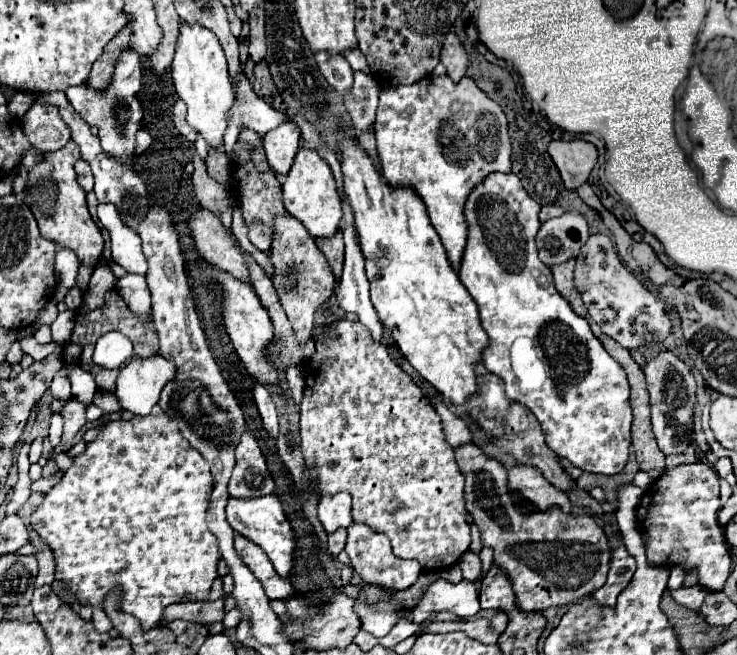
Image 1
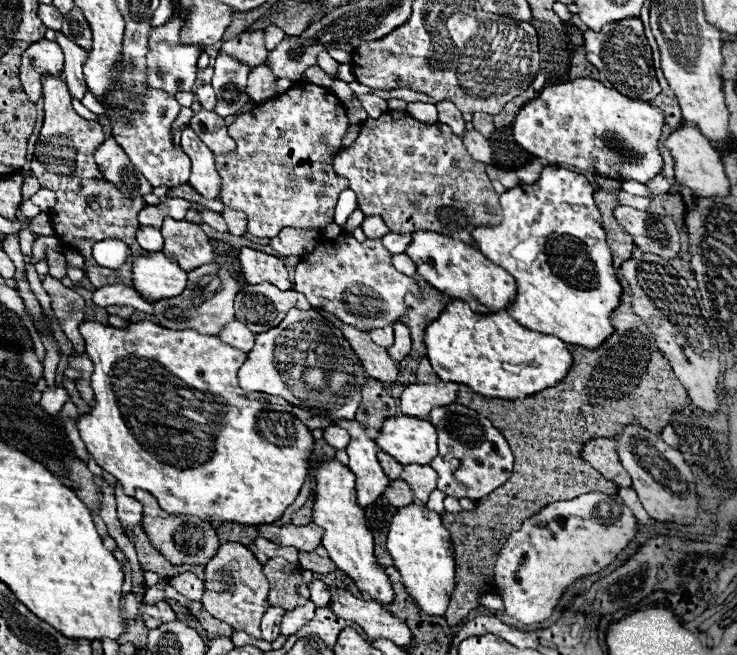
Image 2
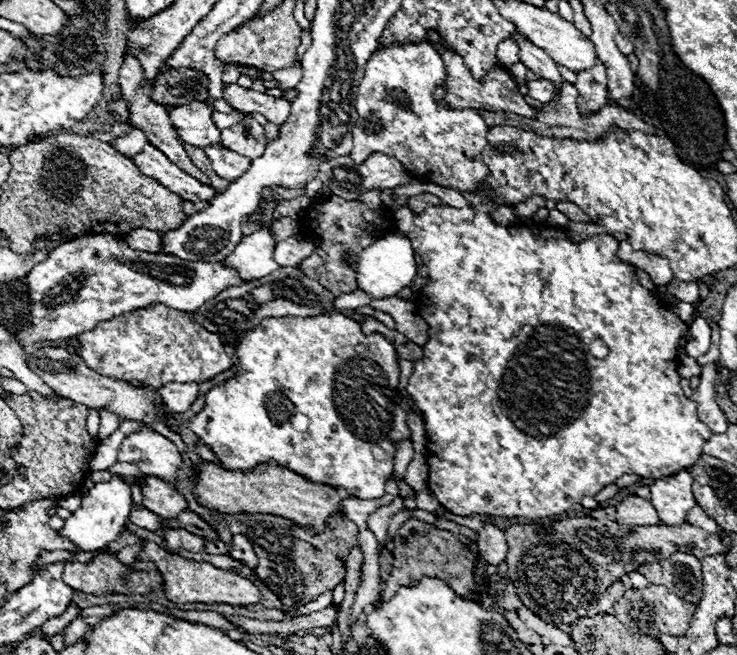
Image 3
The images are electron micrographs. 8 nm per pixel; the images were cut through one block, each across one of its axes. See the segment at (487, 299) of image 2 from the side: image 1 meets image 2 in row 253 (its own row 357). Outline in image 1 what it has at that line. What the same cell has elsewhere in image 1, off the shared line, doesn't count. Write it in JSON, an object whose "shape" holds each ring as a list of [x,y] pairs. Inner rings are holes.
{"shape":[[[350,134],[342,138],[338,148],[338,158],[342,168],[342,180],[344,180],[342,196],[350,202],[350,208],[354,212],[354,228],[364,258],[390,260],[386,264],[376,264],[376,262],[366,264],[366,276],[370,282],[370,300],[378,312],[380,322],[388,326],[386,330],[394,338],[398,350],[412,364],[412,368],[424,380],[428,380],[444,398],[450,398],[452,404],[464,406],[464,400],[470,394],[474,394],[478,388],[474,364],[480,362],[482,348],[488,344],[488,336],[480,326],[476,302],[460,282],[458,272],[452,268],[448,254],[428,220],[422,198],[412,188],[390,186],[382,176],[382,172],[374,166],[368,152]]]}

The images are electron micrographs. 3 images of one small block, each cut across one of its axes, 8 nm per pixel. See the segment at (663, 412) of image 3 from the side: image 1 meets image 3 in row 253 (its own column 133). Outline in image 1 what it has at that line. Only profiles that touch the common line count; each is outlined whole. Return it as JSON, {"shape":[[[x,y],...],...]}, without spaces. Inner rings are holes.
{"shape":[[[154,406],[148,416],[134,416],[132,420],[112,420],[112,422],[108,422],[102,428],[102,432],[92,442],[86,444],[86,452],[74,458],[74,466],[62,476],[62,480],[46,494],[40,508],[30,516],[30,524],[48,542],[48,546],[54,552],[56,578],[66,582],[70,586],[70,590],[80,596],[82,602],[90,602],[92,606],[102,606],[104,594],[110,592],[114,586],[122,586],[122,590],[124,590],[124,598],[120,602],[122,612],[128,612],[134,618],[138,618],[140,624],[142,624],[142,630],[150,630],[160,622],[160,608],[178,602],[178,598],[184,596],[184,594],[194,596],[198,602],[208,600],[210,586],[218,578],[218,572],[216,572],[216,564],[220,560],[218,540],[206,528],[206,508],[208,508],[210,490],[212,490],[212,476],[210,476],[208,462],[202,458],[202,454],[198,450],[194,450],[188,444],[188,440],[182,438],[176,422],[170,420],[158,406]]]}

